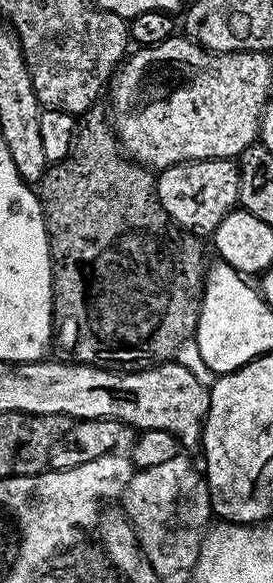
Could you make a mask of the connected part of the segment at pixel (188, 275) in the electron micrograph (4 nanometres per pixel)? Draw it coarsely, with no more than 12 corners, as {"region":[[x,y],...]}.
{"region":[[107,114],[40,182],[56,345],[167,364],[208,258]]}

